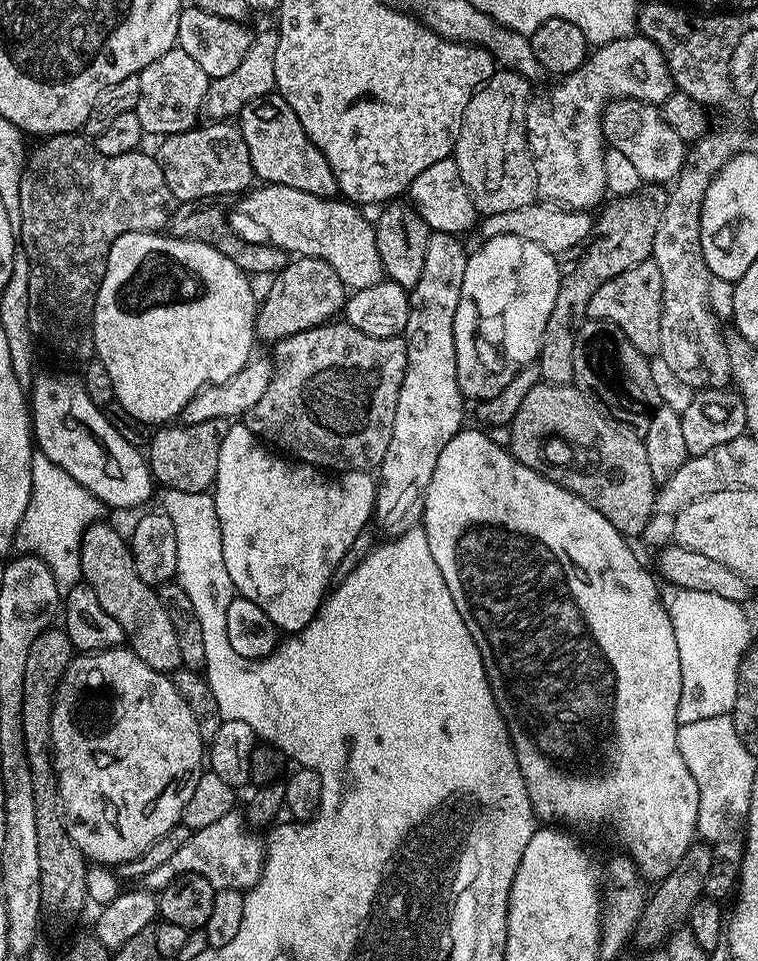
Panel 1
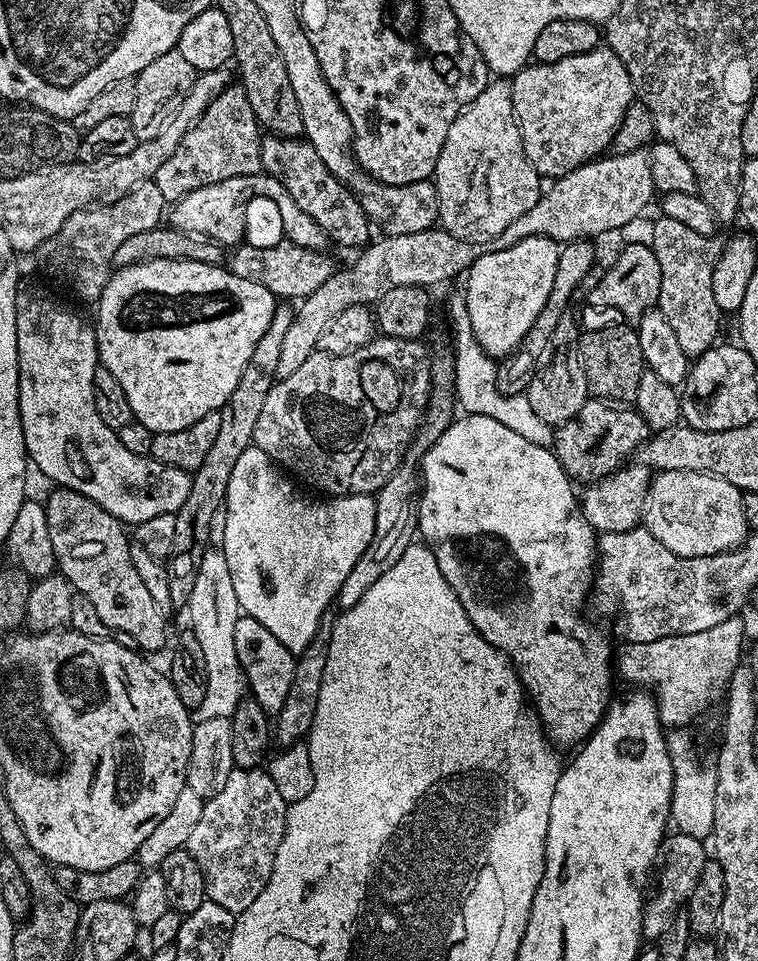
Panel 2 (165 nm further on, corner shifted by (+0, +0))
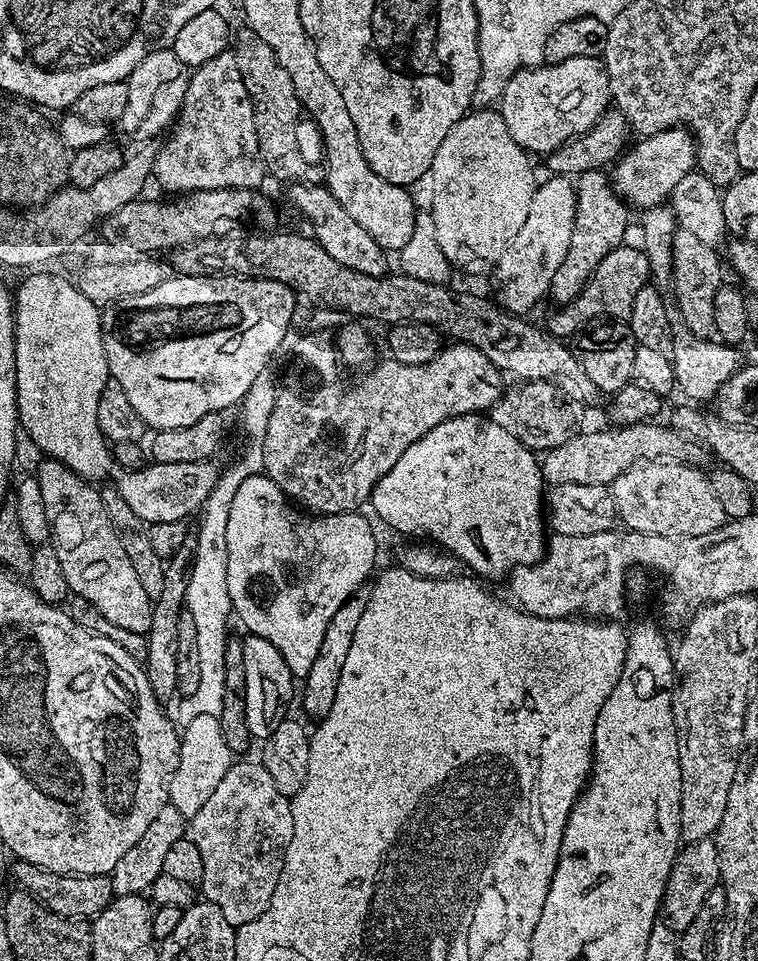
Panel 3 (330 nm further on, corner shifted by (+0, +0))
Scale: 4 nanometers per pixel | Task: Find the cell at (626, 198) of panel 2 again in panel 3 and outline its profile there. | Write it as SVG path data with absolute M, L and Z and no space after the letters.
M677 126L667 128L653 136L643 137L630 152L625 151L624 160L624 188L623 191L632 195L631 203L637 204L640 210L647 210L663 204L671 197L675 187L682 182L697 167L696 142L687 127Z

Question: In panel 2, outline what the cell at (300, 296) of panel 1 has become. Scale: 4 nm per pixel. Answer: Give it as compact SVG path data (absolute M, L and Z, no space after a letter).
M289 301L277 303L274 316L266 328L265 334L254 346L250 362L242 372L242 377L238 380L238 385L228 399L227 405L220 410L222 426L218 429L218 439L213 443L212 449L206 459L199 466L198 471L194 472L191 482L190 493L186 496L186 501L175 512L174 522L174 555L171 557L170 564L173 564L169 580L171 582L171 600L173 605L185 605L191 599L191 583L195 576L196 569L201 564L205 550L209 547L210 530L213 526L214 514L223 509L226 490L229 488L230 473L234 468L234 463L242 451L252 444L253 428L257 425L258 415L262 412L262 405L266 400L266 394L273 386L271 378L275 368L278 366L282 342L286 332L290 329L290 324L295 316L295 307Z

